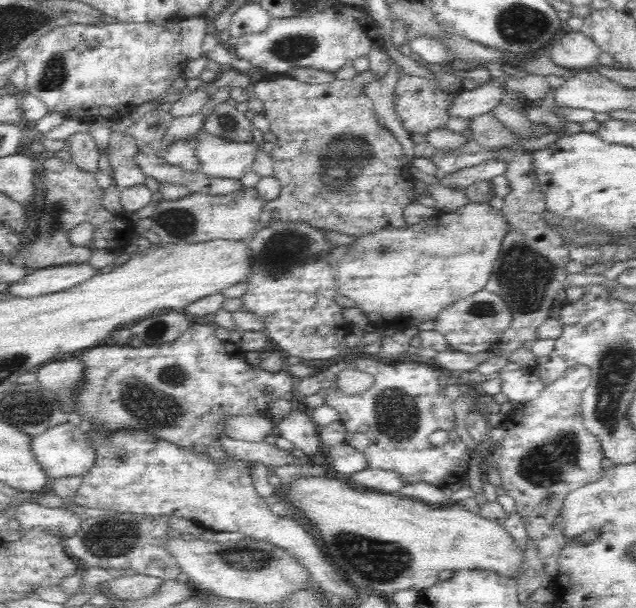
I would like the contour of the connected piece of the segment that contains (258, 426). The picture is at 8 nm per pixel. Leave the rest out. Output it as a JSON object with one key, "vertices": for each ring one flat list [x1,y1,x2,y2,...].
{"vertices":[[228,415,224,419,223,434,238,441,262,441,266,435,275,434,275,422,268,415]]}

